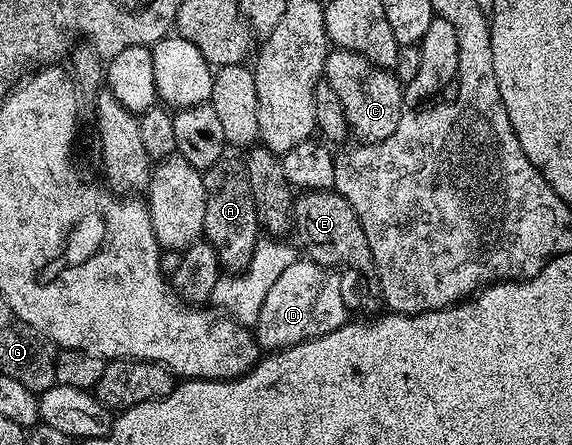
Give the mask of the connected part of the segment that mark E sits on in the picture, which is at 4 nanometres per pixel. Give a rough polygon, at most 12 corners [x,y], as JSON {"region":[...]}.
{"region":[[336,190],[296,195],[296,241],[341,275],[350,307],[381,296],[355,208]]}

